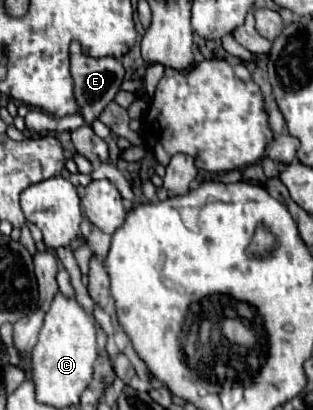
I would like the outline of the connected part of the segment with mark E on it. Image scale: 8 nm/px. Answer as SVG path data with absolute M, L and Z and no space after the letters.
M73 41L71 43L71 71L73 71L73 85L75 85L73 95L79 105L79 115L85 119L87 125L91 125L101 115L101 111L115 99L119 85L123 83L125 69L115 57L101 57L101 59L85 57L81 53L81 45Z

